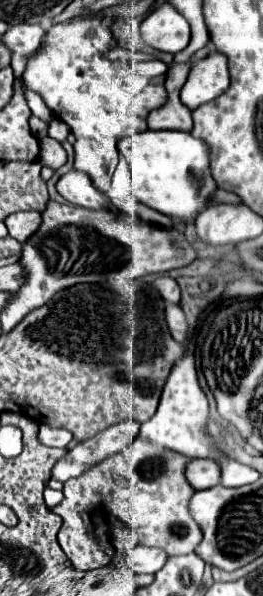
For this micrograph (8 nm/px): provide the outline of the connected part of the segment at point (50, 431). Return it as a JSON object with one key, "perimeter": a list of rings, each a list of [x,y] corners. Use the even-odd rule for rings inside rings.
{"perimeter":[[[41,423],[37,439],[49,447],[67,447],[69,441],[73,439],[73,435],[67,429],[59,429],[59,427],[51,427],[51,425]]]}

